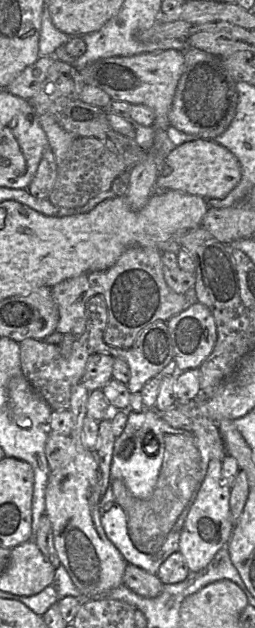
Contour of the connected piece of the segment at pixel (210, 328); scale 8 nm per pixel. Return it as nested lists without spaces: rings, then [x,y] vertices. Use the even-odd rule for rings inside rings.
[[[196,301],[166,323],[177,369],[184,372],[200,368],[217,340],[216,324],[210,310]]]

